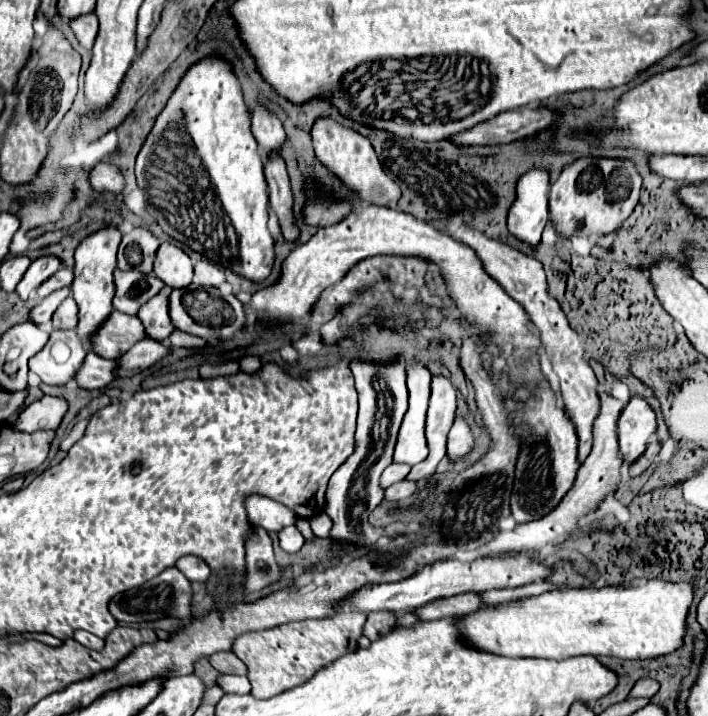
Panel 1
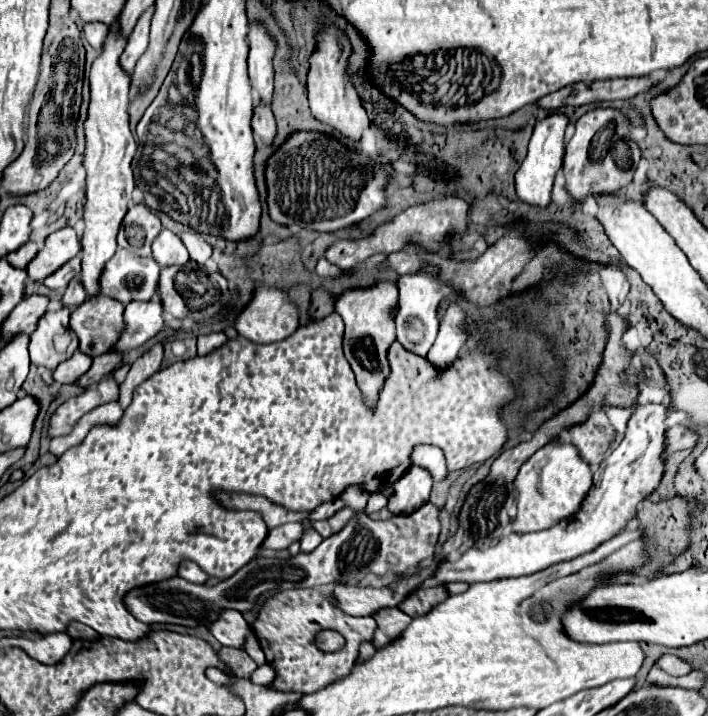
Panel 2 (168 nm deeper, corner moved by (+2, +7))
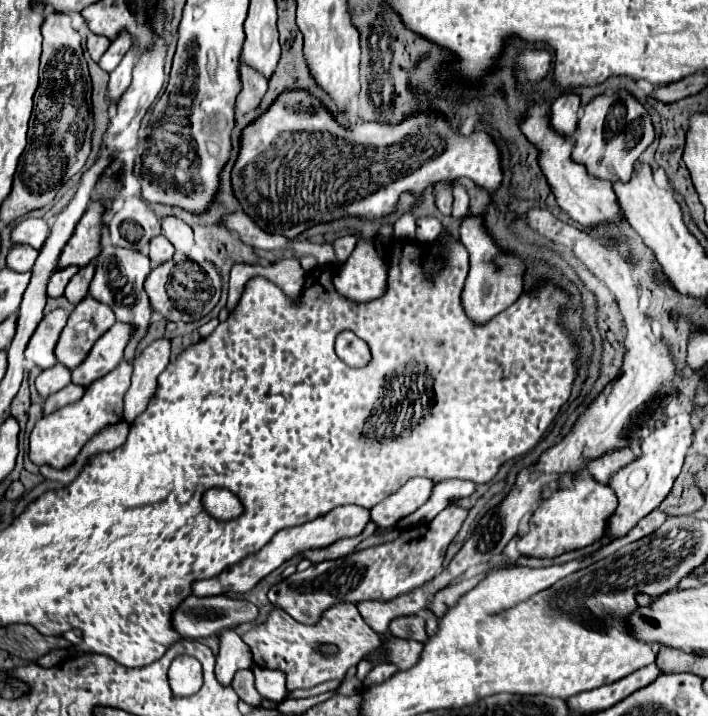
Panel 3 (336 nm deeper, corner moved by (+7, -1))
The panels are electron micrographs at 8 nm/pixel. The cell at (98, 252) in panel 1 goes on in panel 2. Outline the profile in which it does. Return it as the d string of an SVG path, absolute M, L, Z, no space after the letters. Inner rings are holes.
M119 22L110 26L110 33L103 44L101 54L91 64L89 72L89 112L87 120L83 124L85 130L85 172L87 172L87 202L85 202L85 214L83 214L83 234L81 234L81 272L77 280L83 284L89 298L99 294L99 276L103 274L103 268L107 260L117 250L117 232L121 226L123 216L127 214L131 192L135 188L133 170L131 170L131 158L137 150L137 144L133 140L133 134L129 130L129 116L127 116L127 104L129 104L129 88L131 88L131 76L119 68L119 58L125 50L127 38L119 32Z

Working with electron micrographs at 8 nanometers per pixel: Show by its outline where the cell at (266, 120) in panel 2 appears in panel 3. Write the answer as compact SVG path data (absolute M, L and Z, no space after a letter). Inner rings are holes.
M240 62L238 72L240 72L240 80L242 80L242 92L238 94L236 110L246 114L246 112L254 110L258 106L258 102L262 100L268 80L258 70L246 66L246 62Z

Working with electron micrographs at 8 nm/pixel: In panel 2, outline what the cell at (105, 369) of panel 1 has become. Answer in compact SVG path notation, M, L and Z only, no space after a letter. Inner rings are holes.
M75 350L75 354L59 364L53 372L53 380L59 384L75 384L87 370L91 368L91 358L83 356L83 352Z

